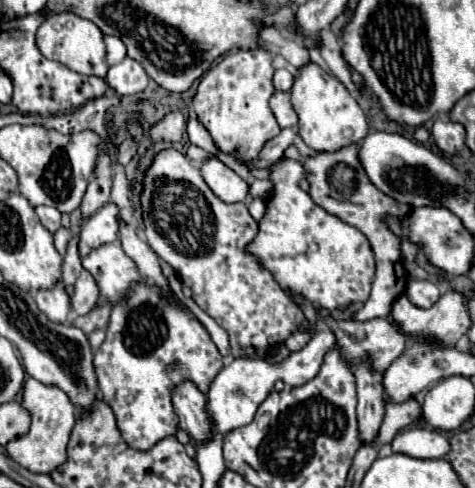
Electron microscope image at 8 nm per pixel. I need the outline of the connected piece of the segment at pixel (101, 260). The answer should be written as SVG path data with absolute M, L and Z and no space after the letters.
M119 242L99 246L83 258L83 266L101 286L101 302L121 300L129 284L139 280L137 264L123 252Z

